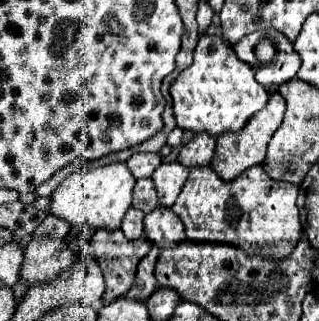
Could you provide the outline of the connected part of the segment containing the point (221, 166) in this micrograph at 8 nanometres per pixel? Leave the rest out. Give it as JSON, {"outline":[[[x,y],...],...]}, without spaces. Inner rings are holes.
{"outline":[[[275,89],[269,91],[269,99],[267,105],[253,115],[243,129],[239,129],[237,133],[223,133],[221,137],[217,137],[217,147],[215,147],[215,155],[211,161],[211,167],[217,171],[219,177],[223,177],[225,181],[235,179],[239,173],[243,173],[245,169],[253,167],[253,165],[261,165],[267,153],[267,143],[273,137],[273,133],[277,131],[277,127],[283,121],[283,113],[285,113],[285,99],[281,97],[281,93],[277,93]]]}

